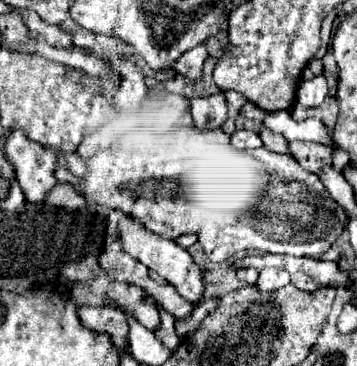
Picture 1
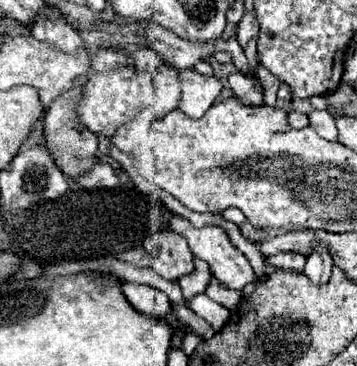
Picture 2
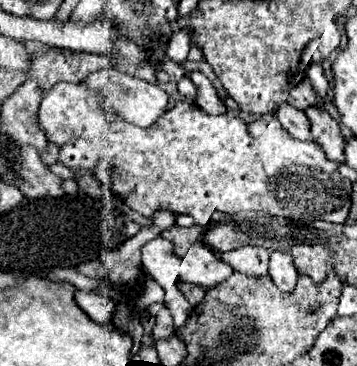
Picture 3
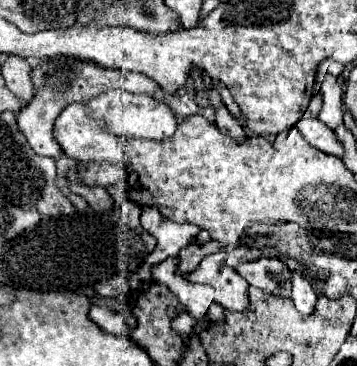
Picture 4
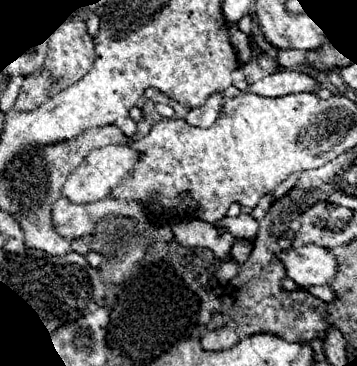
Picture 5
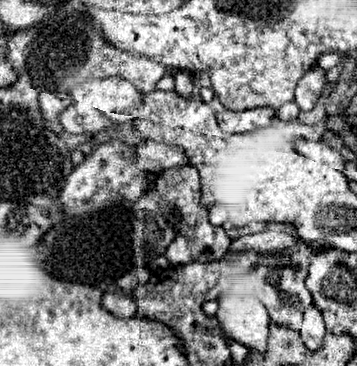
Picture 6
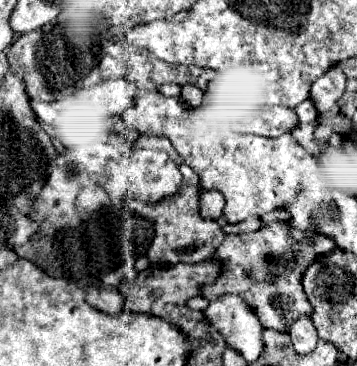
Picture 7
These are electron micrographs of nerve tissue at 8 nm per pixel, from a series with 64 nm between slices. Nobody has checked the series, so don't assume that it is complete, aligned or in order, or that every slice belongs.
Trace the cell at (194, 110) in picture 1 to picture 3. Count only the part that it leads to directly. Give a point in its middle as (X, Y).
(187, 90)

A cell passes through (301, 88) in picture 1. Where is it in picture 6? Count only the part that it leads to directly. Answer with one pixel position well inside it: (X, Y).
(327, 61)

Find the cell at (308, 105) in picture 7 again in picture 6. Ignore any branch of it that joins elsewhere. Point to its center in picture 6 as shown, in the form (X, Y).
(290, 111)

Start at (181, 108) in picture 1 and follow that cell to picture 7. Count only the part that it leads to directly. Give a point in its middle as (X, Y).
(107, 100)

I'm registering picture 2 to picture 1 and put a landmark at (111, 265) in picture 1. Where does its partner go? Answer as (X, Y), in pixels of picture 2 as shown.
(156, 248)

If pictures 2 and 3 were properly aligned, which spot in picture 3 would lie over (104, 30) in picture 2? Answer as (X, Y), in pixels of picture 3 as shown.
(57, 41)

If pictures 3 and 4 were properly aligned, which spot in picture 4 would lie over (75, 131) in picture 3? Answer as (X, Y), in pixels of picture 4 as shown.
(90, 149)

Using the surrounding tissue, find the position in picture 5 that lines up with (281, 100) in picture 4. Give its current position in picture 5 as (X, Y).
(212, 59)

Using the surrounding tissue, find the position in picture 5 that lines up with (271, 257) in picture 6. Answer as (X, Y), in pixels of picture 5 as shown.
(300, 203)

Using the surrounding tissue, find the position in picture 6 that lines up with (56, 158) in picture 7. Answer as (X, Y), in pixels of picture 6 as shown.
(67, 161)

